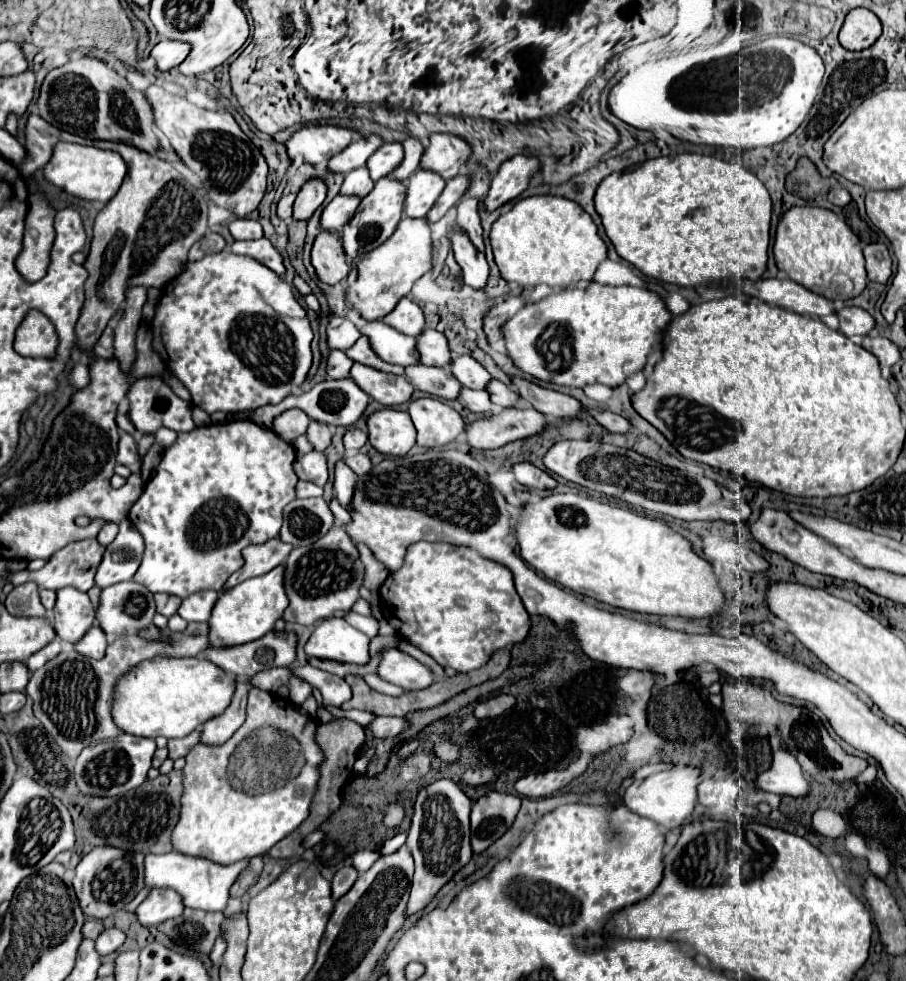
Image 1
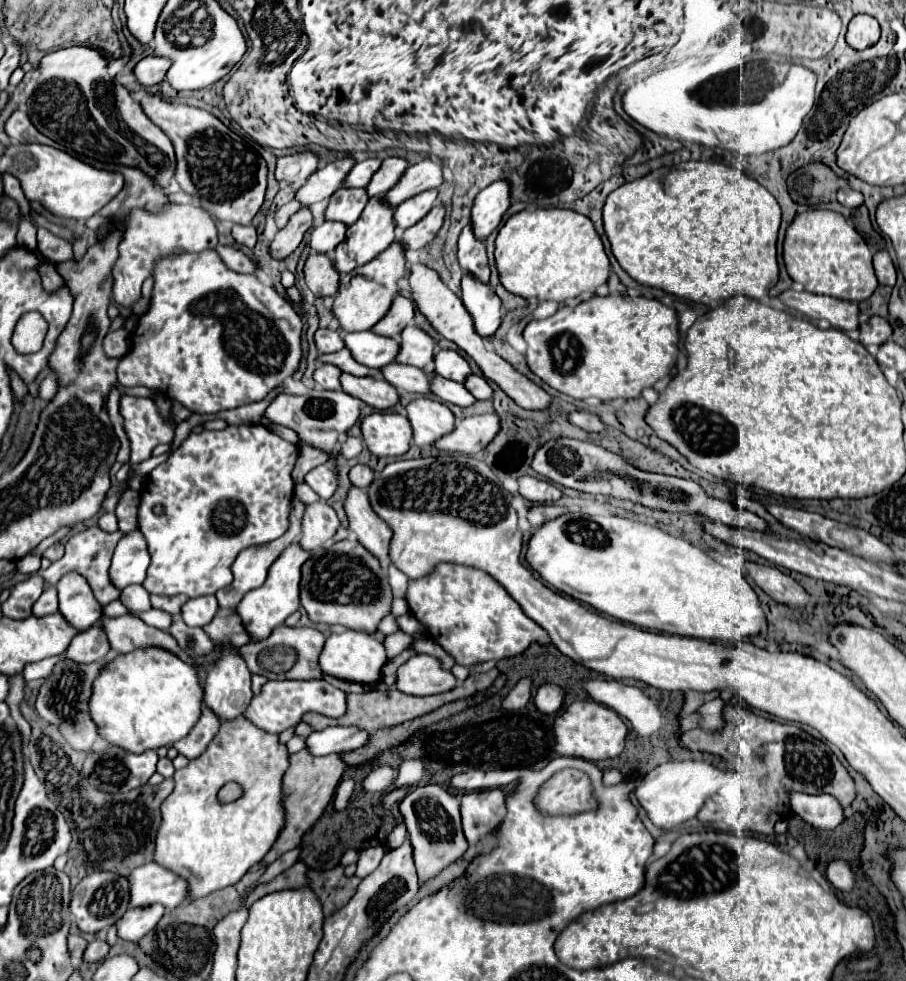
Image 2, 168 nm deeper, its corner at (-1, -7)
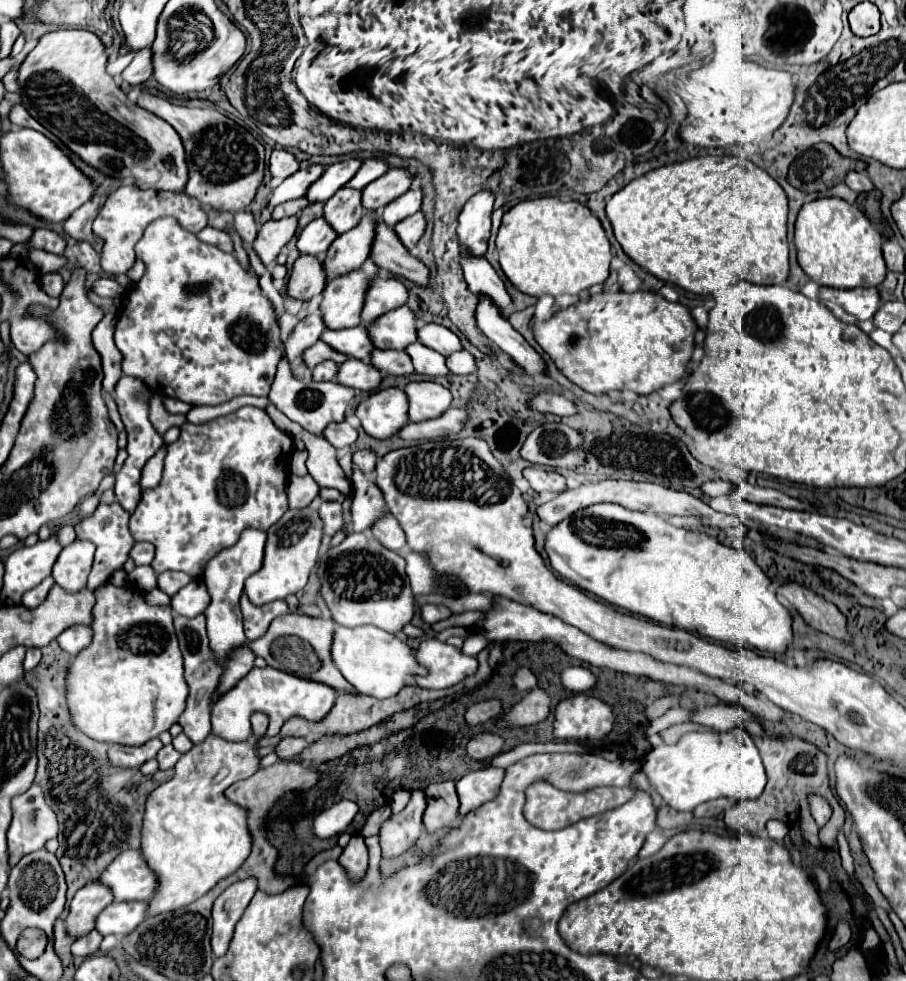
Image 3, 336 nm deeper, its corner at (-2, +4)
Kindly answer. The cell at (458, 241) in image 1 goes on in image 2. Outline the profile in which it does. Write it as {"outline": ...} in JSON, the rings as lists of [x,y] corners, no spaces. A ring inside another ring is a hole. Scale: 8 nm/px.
{"outline":[[[466,274],[462,276],[462,302],[466,306],[466,310],[470,312],[472,320],[474,320],[474,328],[482,338],[488,338],[496,332],[496,328],[500,326],[502,320],[502,304],[500,298],[496,296],[494,288],[490,284],[484,282],[476,282],[476,278],[466,278]]]}

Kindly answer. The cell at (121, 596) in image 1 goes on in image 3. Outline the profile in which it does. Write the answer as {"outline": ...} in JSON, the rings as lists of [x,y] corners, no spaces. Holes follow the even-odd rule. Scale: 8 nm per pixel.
{"outline":[[[141,565],[141,567],[135,567],[131,573],[129,573],[129,583],[145,589],[145,591],[151,591],[157,587],[157,573],[153,573],[153,567],[151,565]]]}

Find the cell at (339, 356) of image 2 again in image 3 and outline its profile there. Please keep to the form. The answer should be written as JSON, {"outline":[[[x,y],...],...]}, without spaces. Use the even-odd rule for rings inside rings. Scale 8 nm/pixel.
{"outline":[[[317,341],[313,347],[305,349],[305,353],[303,353],[303,363],[305,363],[309,369],[313,369],[317,363],[321,363],[321,361],[325,361],[325,359],[331,359],[331,361],[335,361],[335,363],[343,363],[343,361],[349,359],[349,357],[333,351],[333,349],[331,349],[329,345],[325,345],[323,341]]]}

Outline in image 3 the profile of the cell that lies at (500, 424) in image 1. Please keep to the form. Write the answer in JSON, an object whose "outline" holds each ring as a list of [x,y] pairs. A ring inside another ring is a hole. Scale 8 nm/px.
{"outline":[[[447,409],[443,415],[439,415],[437,419],[427,419],[421,423],[407,423],[405,427],[401,427],[401,431],[397,433],[401,439],[435,439],[435,437],[445,437],[449,433],[457,433],[463,429],[467,421],[467,411],[465,409]]]}

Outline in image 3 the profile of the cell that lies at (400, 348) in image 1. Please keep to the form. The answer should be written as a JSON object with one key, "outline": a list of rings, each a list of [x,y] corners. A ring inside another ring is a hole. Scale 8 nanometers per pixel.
{"outline":[[[359,325],[353,329],[341,329],[341,331],[331,331],[325,329],[321,333],[321,341],[329,343],[335,351],[341,351],[343,355],[349,355],[353,359],[367,359],[371,355],[371,339],[367,335],[367,327]]]}

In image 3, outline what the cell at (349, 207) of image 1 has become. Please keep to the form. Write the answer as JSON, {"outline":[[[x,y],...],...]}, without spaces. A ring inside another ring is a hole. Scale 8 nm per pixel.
{"outline":[[[313,219],[299,235],[297,239],[297,249],[303,255],[313,255],[313,257],[323,257],[329,249],[329,245],[335,239],[335,231],[325,223],[325,219]]]}

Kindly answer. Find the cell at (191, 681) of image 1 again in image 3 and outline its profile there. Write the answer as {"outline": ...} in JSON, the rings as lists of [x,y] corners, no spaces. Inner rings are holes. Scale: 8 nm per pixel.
{"outline":[[[109,581],[95,591],[95,599],[91,645],[75,655],[65,675],[69,715],[73,725],[95,741],[143,745],[149,739],[159,737],[163,731],[169,731],[185,709],[189,689],[183,679],[183,657],[173,627],[173,611],[171,607],[149,605],[145,601],[145,591],[131,583],[127,587],[115,587]]]}

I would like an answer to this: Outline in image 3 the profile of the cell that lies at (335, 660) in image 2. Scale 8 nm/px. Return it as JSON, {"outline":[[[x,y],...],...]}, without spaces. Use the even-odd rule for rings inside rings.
{"outline":[[[373,625],[361,627],[337,627],[331,657],[341,671],[341,675],[363,695],[377,699],[389,699],[397,695],[403,687],[411,685],[417,675],[427,675],[427,667],[419,665],[415,659],[415,649],[401,641],[399,637],[381,631]]]}

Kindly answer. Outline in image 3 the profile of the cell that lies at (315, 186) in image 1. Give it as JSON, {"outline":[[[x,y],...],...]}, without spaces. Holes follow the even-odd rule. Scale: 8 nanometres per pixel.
{"outline":[[[285,217],[279,221],[271,219],[259,229],[253,249],[259,255],[259,259],[263,261],[263,265],[271,267],[271,263],[275,261],[275,257],[279,255],[283,245],[287,245],[289,239],[293,237],[295,229],[297,229],[297,217]]]}

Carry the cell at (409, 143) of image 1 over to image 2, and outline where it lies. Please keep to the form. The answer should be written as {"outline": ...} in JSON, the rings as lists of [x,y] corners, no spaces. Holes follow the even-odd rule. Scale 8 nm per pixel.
{"outline":[[[386,158],[380,166],[380,170],[372,176],[370,184],[366,186],[368,190],[368,196],[380,196],[380,194],[386,194],[386,190],[390,190],[398,180],[400,176],[404,174],[404,170],[408,168],[408,160],[404,158]]]}

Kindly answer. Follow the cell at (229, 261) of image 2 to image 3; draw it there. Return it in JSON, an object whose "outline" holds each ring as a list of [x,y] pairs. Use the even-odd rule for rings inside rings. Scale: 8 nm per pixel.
{"outline":[[[205,227],[205,231],[199,231],[199,233],[197,233],[197,239],[203,241],[203,243],[209,243],[209,245],[215,245],[215,247],[219,247],[219,249],[225,251],[225,253],[231,253],[231,251],[233,251],[233,241],[231,241],[231,237],[229,237],[225,231],[221,231],[221,229]]]}

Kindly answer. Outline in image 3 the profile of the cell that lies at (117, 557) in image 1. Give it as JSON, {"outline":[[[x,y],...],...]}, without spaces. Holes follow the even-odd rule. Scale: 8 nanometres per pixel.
{"outline":[[[135,543],[129,555],[133,557],[135,565],[149,565],[153,561],[155,547],[153,547],[153,543]]]}

